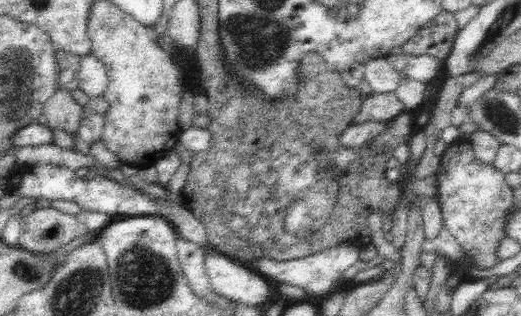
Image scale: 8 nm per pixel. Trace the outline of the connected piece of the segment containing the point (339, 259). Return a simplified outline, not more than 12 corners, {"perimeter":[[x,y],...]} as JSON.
{"perimeter":[[343,240],[294,260],[259,256],[245,264],[307,294],[339,289],[362,247]]}

